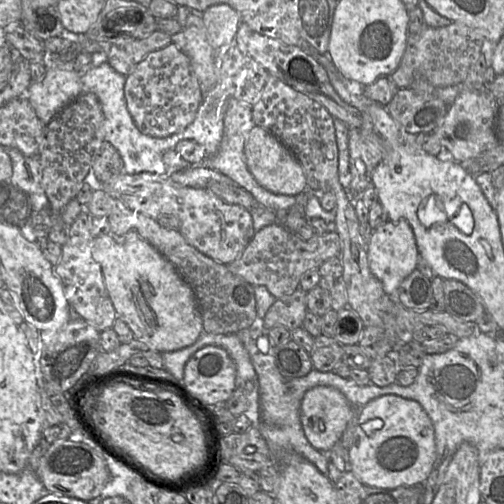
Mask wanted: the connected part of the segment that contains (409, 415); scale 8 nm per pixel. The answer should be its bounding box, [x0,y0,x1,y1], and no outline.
[348,394,436,489]

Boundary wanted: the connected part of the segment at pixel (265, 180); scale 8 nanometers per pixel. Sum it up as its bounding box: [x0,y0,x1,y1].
[244,126,306,195]

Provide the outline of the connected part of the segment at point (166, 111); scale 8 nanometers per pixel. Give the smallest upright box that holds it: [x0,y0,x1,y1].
[124,44,203,138]

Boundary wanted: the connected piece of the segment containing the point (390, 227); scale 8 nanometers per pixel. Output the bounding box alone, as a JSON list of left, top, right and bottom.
[366,218,419,296]

